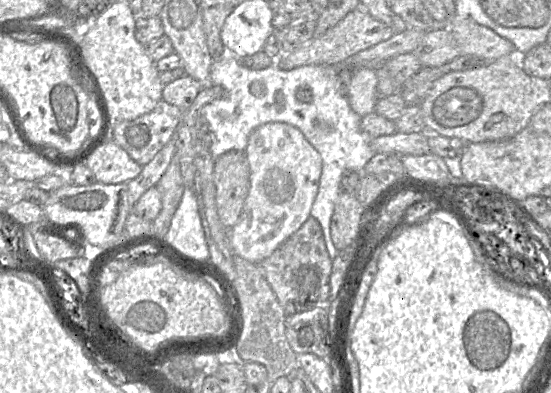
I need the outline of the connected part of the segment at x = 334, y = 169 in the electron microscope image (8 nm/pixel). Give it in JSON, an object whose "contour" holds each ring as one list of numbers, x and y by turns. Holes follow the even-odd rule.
{"contour":[[227,55,215,59,210,70,212,85,225,89,225,96,202,108,202,115,214,133,209,149,215,160,230,150,245,151,249,135,257,127,271,122,295,126,319,152,322,158,322,173,317,196,310,216,320,224,330,258,337,255,330,235,330,222,336,199,340,193,340,181,345,170,363,171,366,163,375,154,371,139,360,127,361,116,352,110,338,76,332,65,306,65,290,70,280,68,276,62,262,70,248,69,240,59],[299,88,310,90,311,101,301,102,296,93]]}

